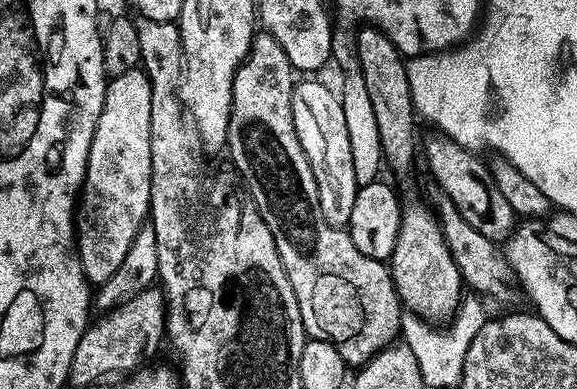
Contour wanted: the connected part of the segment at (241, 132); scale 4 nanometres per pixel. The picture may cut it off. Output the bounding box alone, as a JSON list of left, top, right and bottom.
[226,33,404,369]

